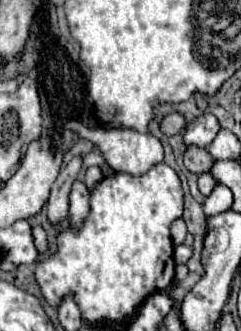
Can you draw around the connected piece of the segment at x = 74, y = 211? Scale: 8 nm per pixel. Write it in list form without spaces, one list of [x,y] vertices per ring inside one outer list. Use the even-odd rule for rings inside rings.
[[[75,182],[69,194],[69,224],[73,228],[81,226],[81,222],[89,214],[89,190],[83,182]]]

